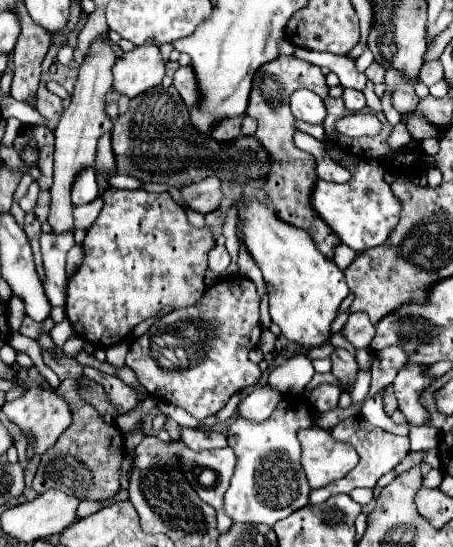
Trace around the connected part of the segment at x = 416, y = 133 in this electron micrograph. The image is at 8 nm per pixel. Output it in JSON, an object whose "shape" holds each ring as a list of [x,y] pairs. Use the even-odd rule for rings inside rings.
{"shape":[[[402,116],[401,121],[406,124],[408,132],[412,134],[412,140],[424,140],[430,136],[436,136],[436,128],[432,128],[422,116]]]}

